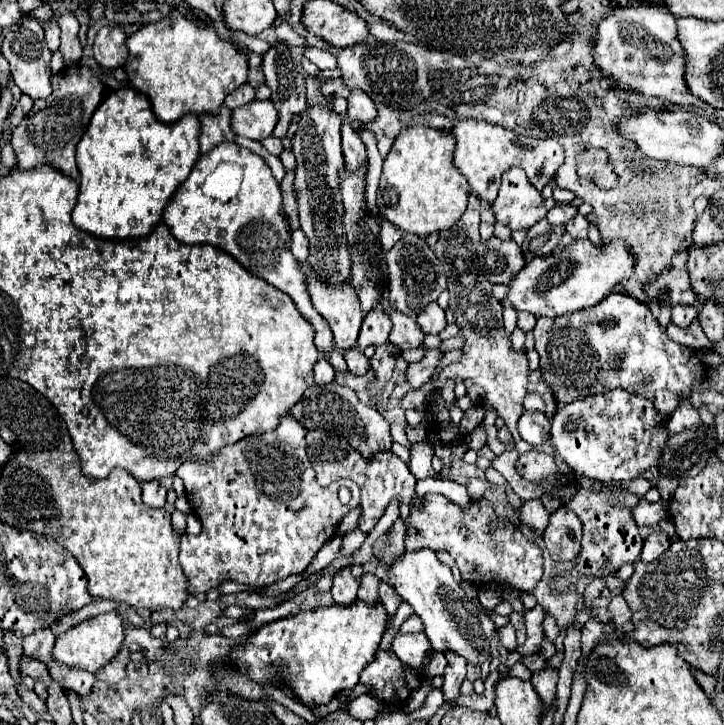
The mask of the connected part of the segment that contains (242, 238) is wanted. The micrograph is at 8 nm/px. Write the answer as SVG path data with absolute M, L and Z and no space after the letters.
M222 142L220 146L214 146L208 154L202 154L198 158L190 176L174 192L174 196L170 198L170 202L164 208L162 220L166 222L166 226L170 226L170 232L180 242L218 246L220 250L234 256L246 270L250 270L258 278L264 278L268 284L276 286L278 290L286 292L294 300L300 314L312 322L312 326L316 330L316 338L314 338L316 348L322 350L324 354L330 354L330 350L336 348L328 322L314 310L314 306L306 294L304 274L300 270L298 260L294 260L294 256L290 252L290 228L288 228L284 212L282 212L280 188L262 158L258 158L256 154L252 154L246 148L240 148L234 142Z

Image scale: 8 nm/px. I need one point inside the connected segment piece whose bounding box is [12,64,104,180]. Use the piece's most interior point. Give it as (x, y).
(49, 133)

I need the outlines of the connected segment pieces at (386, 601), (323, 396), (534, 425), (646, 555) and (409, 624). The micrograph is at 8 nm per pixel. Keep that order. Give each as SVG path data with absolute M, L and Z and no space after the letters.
M380 582L378 596L380 596L380 602L386 606L386 610L388 610L390 616L394 616L396 610L398 610L398 606L404 602L388 582Z
M330 382L326 386L312 384L302 396L302 402L298 402L290 412L306 430L328 430L328 426L340 426L350 446L356 448L366 460L372 460L376 458L376 454L388 452L392 448L390 424L380 414L380 410L374 406L362 404L350 388L338 386L336 382Z
M524 410L520 420L518 420L518 432L522 440L526 440L532 446L540 446L548 442L550 434L550 420L546 418L544 412L540 410Z
M652 532L646 540L644 540L644 548L640 554L642 562L652 562L656 560L666 548L670 546L670 538L664 532Z
M418 616L404 620L404 624L400 626L400 634L408 634L408 632L424 632L424 624Z

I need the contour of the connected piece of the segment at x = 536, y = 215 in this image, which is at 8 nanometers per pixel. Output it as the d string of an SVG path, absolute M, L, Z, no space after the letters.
M510 168L504 172L492 210L496 222L508 226L510 230L530 228L546 216L544 198L528 182L526 174L520 168Z

